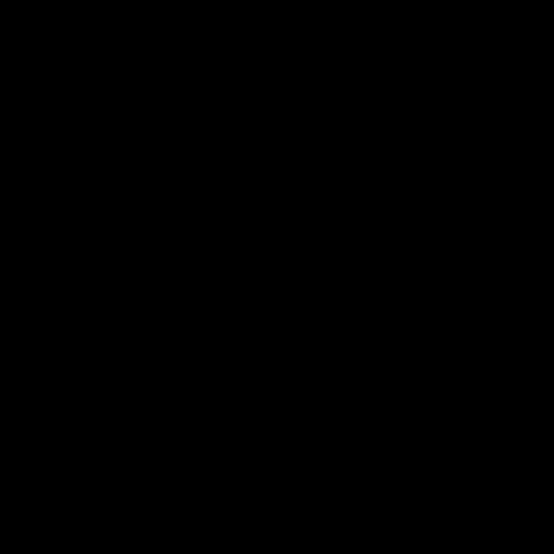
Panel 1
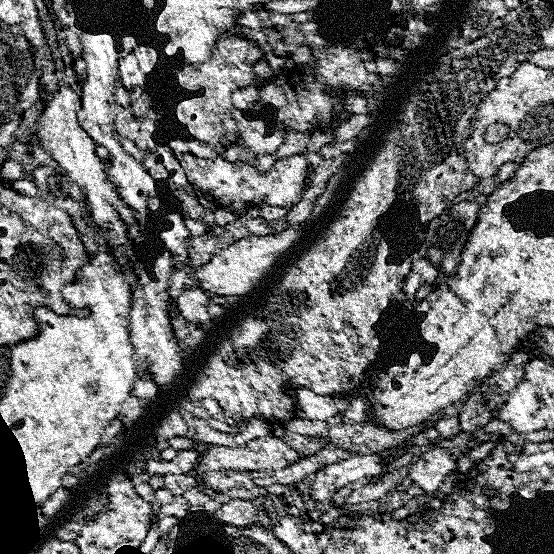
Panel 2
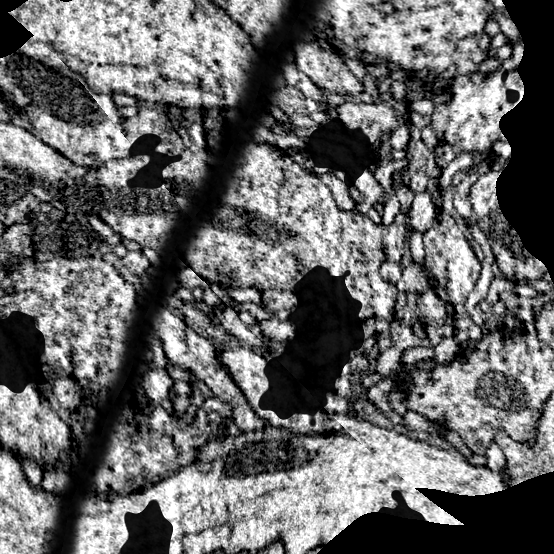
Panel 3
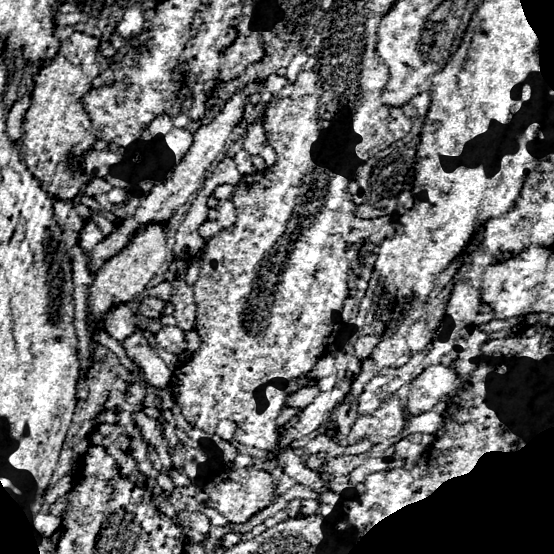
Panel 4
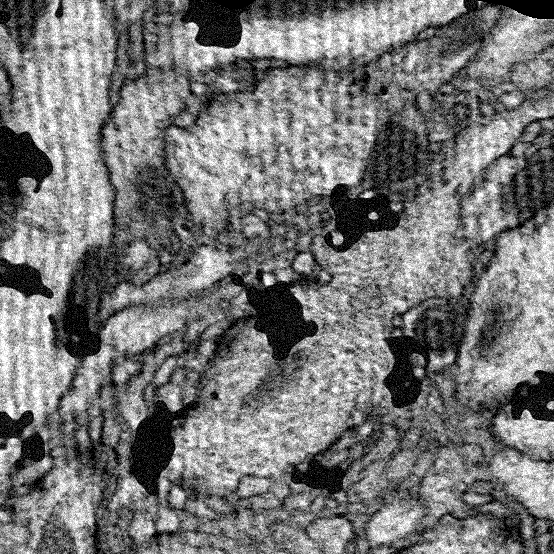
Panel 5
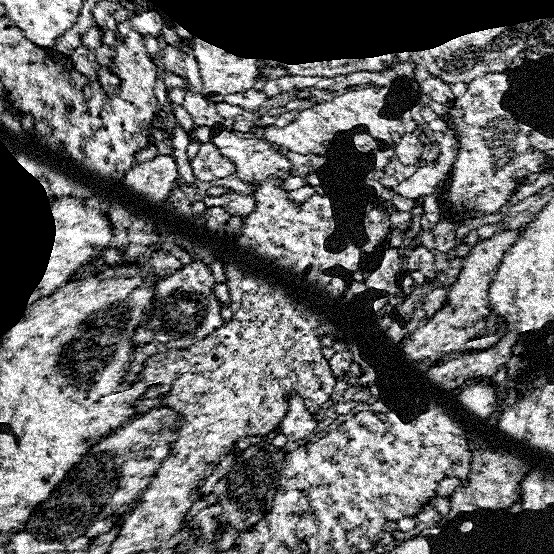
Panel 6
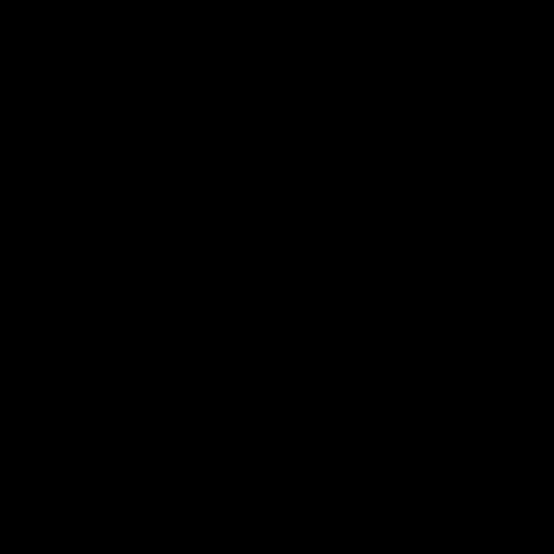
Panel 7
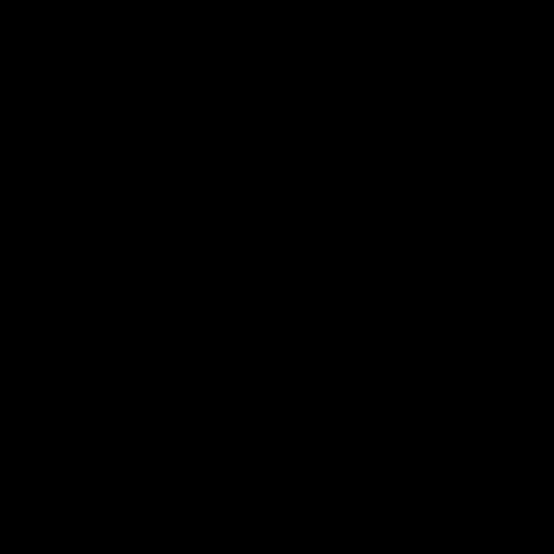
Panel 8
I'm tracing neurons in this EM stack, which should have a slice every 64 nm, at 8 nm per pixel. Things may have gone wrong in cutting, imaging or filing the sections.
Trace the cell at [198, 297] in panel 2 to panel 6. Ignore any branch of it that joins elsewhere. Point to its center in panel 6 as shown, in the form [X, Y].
[435, 298]

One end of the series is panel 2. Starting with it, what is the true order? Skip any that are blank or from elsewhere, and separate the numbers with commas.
2, 4, 3, 5, 6

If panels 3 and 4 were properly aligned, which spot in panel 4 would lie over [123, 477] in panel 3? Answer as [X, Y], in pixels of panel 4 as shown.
[35, 144]

